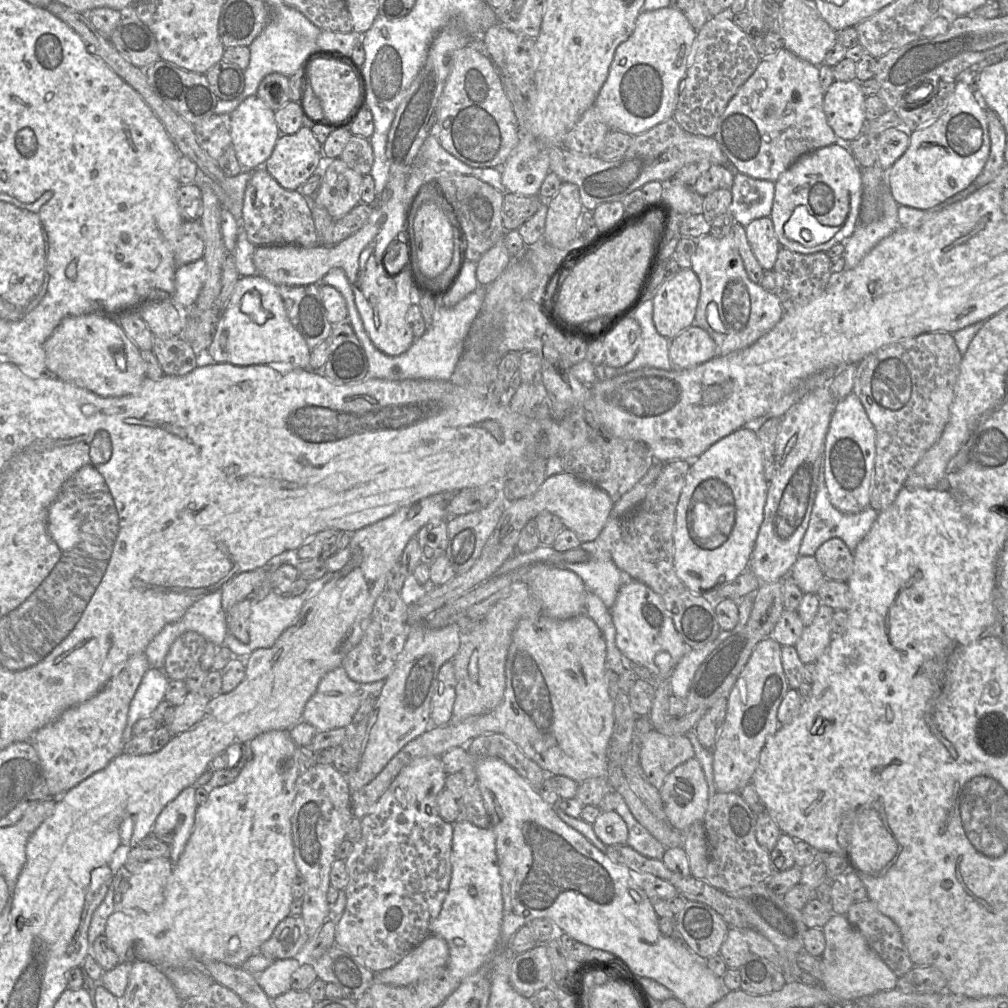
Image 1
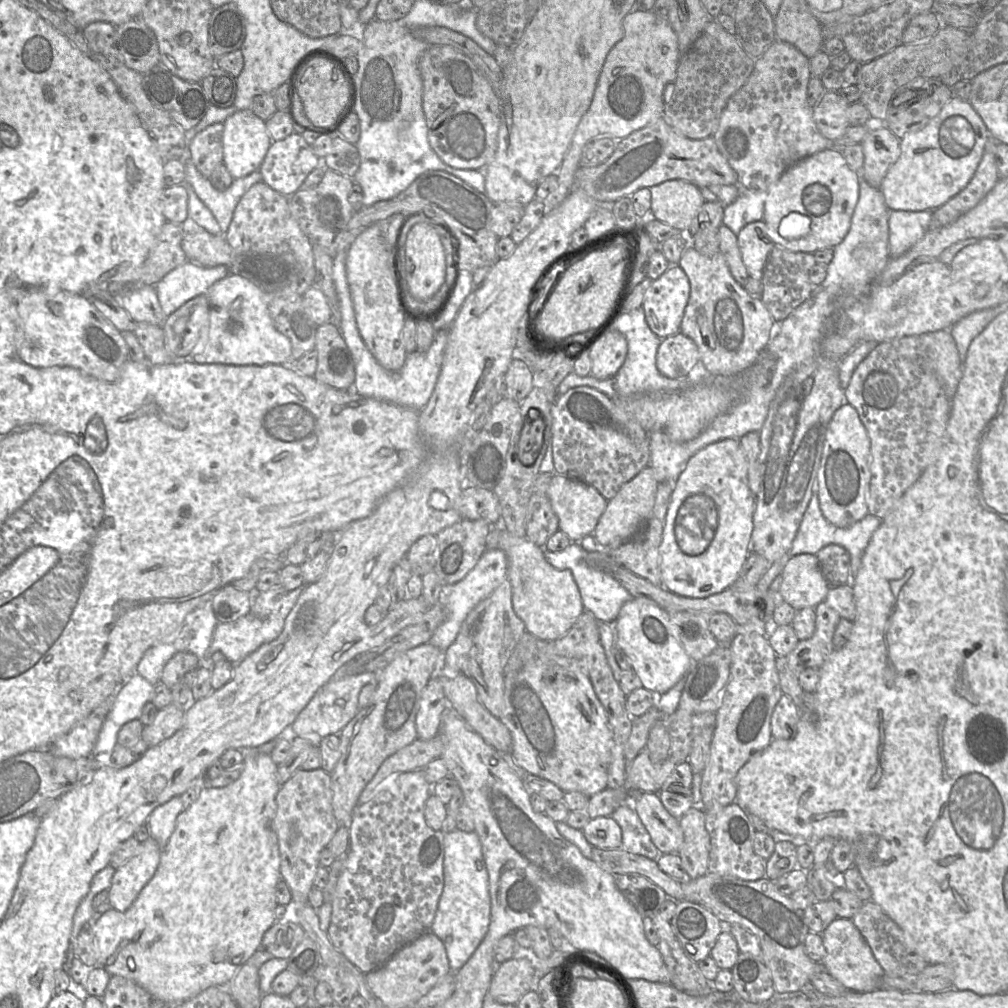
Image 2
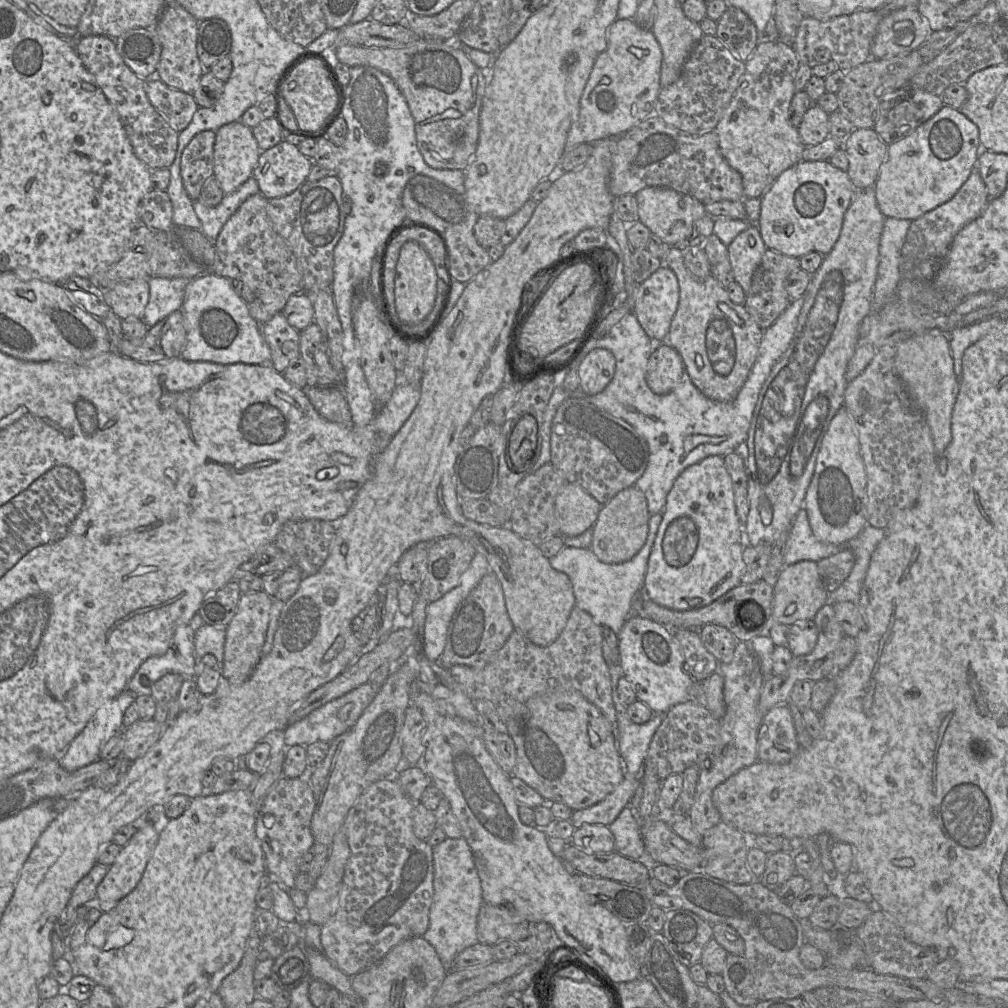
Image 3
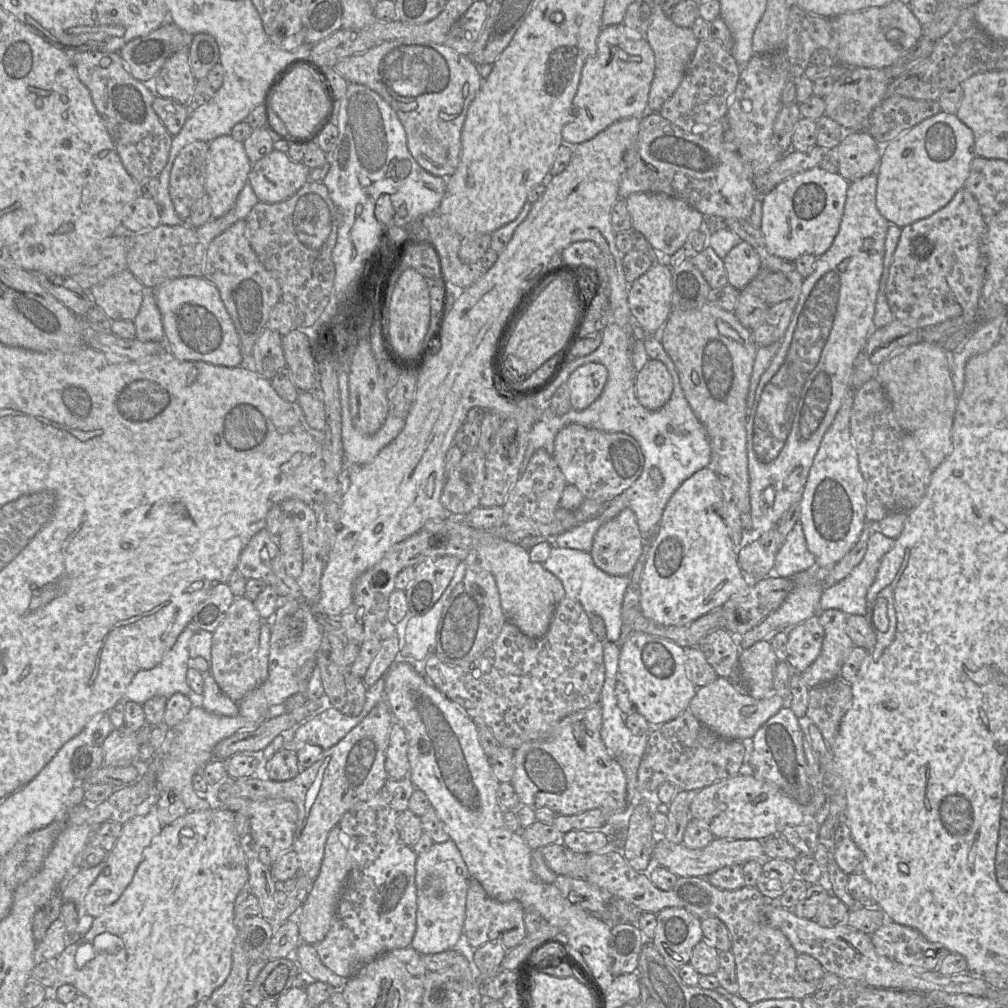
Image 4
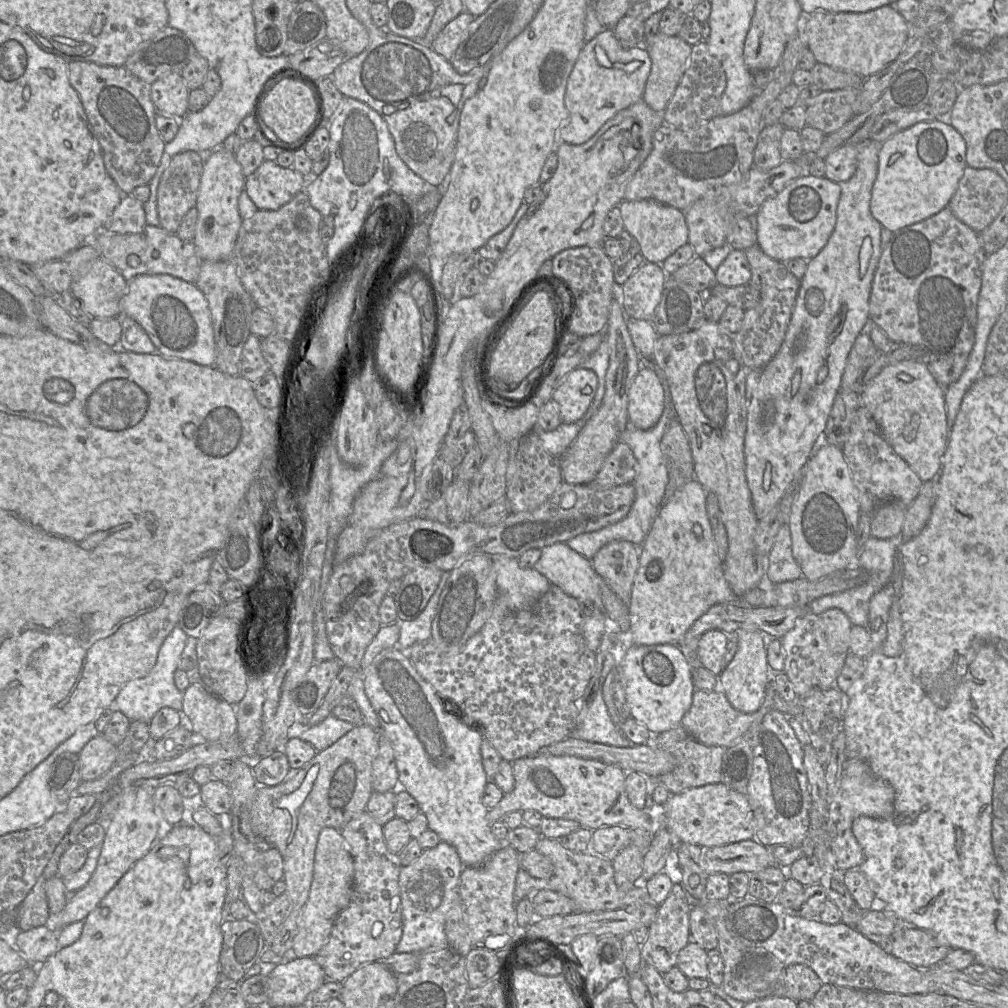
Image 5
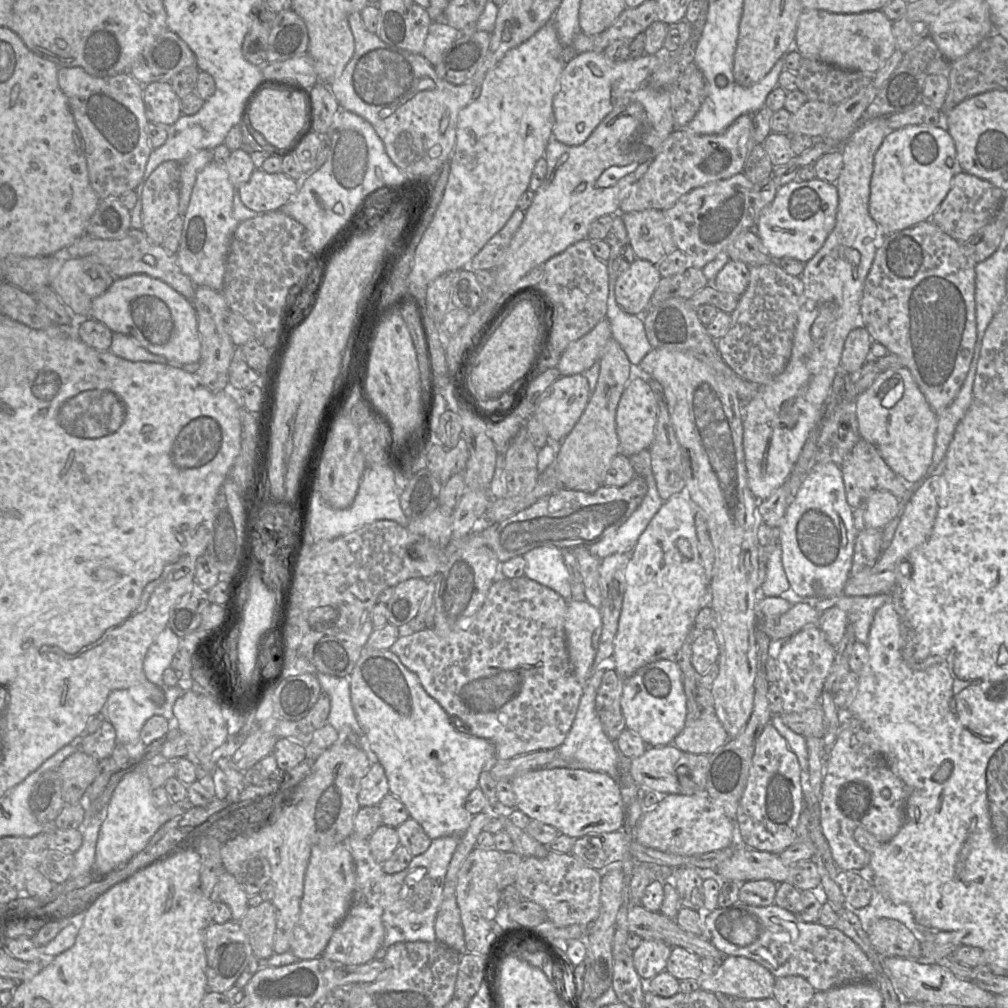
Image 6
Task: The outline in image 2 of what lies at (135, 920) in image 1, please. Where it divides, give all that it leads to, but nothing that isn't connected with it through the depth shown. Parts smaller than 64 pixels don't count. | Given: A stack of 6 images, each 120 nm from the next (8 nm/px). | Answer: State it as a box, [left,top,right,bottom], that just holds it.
[94,750,282,1007]

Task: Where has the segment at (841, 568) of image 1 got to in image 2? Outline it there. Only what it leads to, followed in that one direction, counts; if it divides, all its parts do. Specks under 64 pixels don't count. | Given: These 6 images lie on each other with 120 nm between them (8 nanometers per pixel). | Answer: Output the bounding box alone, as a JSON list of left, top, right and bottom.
[816,544,851,587]

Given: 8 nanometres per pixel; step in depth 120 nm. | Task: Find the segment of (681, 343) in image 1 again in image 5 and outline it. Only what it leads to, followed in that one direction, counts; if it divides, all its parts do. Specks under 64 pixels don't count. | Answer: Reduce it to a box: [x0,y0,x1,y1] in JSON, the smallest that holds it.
[628,369,665,430]

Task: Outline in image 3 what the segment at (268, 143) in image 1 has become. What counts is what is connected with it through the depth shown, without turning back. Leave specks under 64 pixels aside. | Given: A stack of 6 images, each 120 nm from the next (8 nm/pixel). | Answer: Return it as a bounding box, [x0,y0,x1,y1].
[214,121,261,194]

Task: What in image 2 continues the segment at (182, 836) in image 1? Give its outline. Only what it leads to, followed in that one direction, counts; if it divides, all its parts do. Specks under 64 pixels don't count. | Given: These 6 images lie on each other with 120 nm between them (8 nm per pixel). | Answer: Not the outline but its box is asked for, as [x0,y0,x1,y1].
[146,796,184,848]

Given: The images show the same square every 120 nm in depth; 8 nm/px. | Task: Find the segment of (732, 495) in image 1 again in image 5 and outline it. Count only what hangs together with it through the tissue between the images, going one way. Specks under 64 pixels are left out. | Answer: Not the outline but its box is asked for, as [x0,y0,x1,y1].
[622,479,763,650]

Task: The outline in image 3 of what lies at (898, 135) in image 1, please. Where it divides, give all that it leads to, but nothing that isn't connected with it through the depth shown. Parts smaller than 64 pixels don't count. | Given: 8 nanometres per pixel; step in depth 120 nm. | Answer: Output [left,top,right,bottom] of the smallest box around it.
[840,128,887,191]

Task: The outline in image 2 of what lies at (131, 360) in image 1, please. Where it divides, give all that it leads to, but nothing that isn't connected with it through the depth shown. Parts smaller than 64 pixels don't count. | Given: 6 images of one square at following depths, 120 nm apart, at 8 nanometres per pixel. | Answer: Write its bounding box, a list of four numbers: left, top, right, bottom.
[16,289,129,382]

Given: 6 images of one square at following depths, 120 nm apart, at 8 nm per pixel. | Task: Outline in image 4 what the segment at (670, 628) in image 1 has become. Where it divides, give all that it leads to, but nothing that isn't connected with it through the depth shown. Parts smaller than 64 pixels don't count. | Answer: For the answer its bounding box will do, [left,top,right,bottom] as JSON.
[618,631,697,728]

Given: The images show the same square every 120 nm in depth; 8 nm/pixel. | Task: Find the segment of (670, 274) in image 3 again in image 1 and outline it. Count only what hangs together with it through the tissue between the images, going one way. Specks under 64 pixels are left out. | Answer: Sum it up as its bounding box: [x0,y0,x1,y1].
[651,269,701,340]

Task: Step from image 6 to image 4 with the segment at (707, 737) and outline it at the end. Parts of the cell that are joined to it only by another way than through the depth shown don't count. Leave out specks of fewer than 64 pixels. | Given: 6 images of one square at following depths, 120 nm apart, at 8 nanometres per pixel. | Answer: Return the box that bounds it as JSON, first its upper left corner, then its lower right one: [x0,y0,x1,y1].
[688,677,785,740]

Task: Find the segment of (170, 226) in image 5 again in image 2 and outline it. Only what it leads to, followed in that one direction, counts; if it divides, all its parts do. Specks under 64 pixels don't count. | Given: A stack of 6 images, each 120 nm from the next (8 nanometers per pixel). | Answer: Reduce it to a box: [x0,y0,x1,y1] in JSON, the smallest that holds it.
[190,122,223,178]

